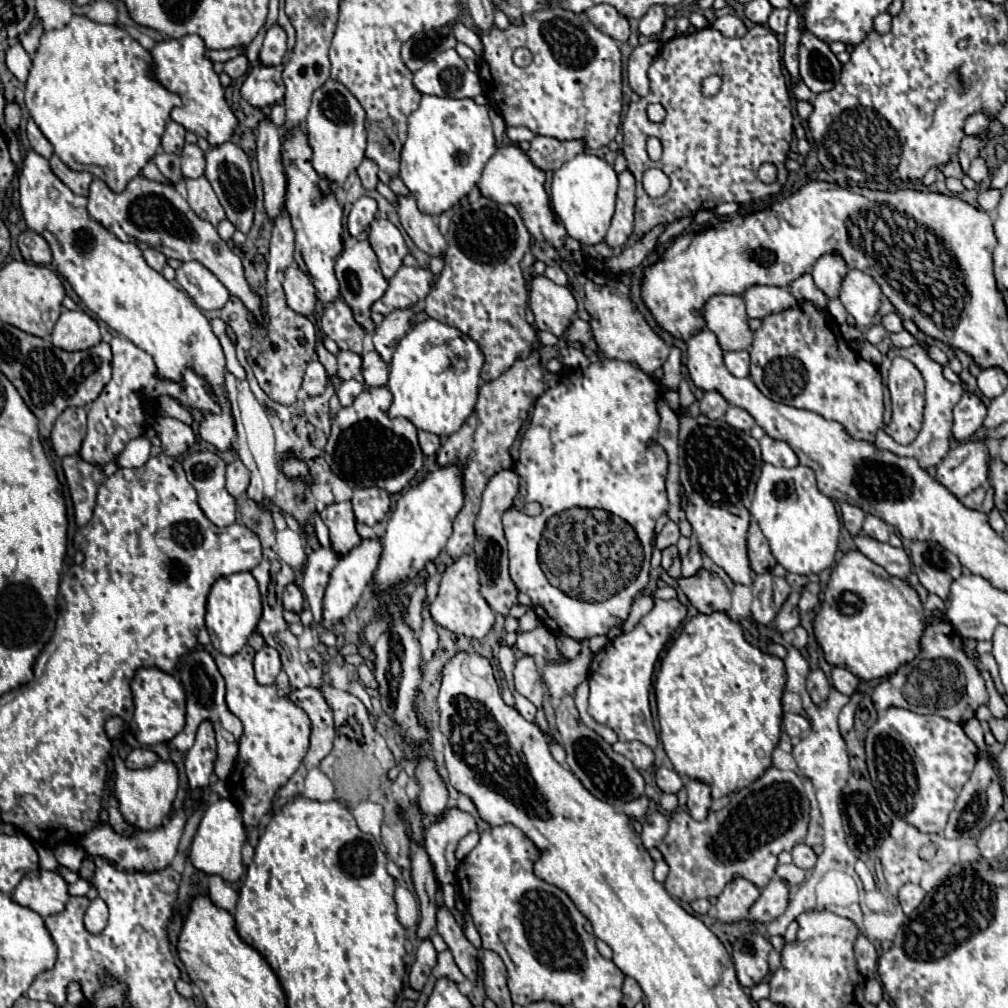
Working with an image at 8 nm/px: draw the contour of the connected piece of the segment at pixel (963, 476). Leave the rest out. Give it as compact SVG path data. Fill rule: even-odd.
M967 441L955 445L941 465L937 465L935 479L957 499L963 499L987 481L989 461L991 453L987 441Z

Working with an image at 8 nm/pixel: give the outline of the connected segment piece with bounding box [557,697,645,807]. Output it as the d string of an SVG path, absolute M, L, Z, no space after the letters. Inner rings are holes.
M563 697L561 705L557 709L557 729L559 729L559 741L567 753L565 761L573 775L585 785L589 793L593 793L597 799L611 803L615 807L625 805L627 801L639 799L645 795L645 781L641 773L633 767L629 759L615 753L609 743L605 743L595 731L587 729L577 713L577 707L573 703L573 697Z

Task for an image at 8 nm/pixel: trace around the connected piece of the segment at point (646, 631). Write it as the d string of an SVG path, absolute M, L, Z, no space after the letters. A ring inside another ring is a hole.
M655 599L655 607L631 633L619 635L593 657L589 677L589 713L597 723L613 729L619 741L641 741L651 749L657 747L657 733L649 709L649 691L659 653L671 639L671 633L683 623L685 615L687 609L677 599Z

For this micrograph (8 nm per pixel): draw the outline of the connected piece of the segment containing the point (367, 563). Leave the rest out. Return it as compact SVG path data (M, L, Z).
M363 539L359 547L351 549L347 555L343 555L337 563L337 567L331 571L329 577L329 585L325 589L325 597L323 597L323 621L321 627L325 631L333 629L335 623L339 623L343 617L347 617L351 613L351 609L357 605L363 589L367 587L367 581L371 581L377 563L379 563L379 555L381 555L381 541L379 539Z

